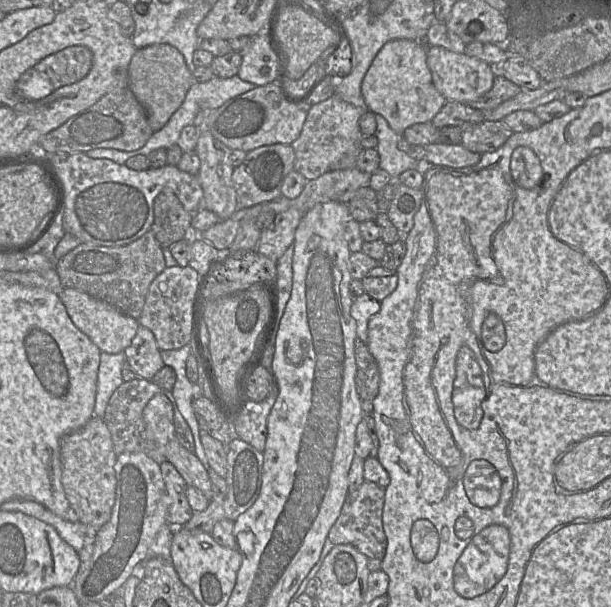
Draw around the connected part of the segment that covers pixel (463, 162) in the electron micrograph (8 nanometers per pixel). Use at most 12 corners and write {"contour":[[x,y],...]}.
{"contour":[[442,142],[426,148],[429,164],[451,168],[476,165],[481,154]]}

